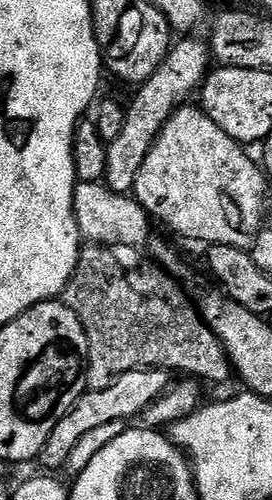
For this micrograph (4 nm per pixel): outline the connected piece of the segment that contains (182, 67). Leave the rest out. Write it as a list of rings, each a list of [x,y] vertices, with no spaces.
[[[180,37],[172,44],[172,50],[158,65],[158,69],[145,83],[139,84],[136,100],[127,104],[124,115],[122,133],[114,137],[112,143],[107,144],[108,156],[103,182],[114,193],[127,195],[135,192],[136,178],[150,153],[154,149],[156,138],[170,121],[170,117],[189,102],[188,99],[197,94],[207,79],[210,68],[213,66],[212,48],[207,42],[196,37]]]

